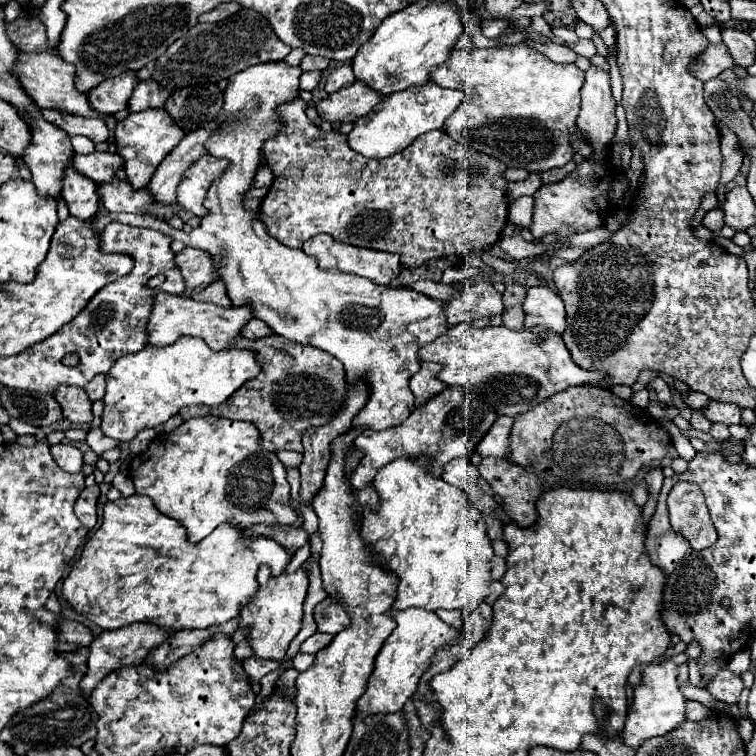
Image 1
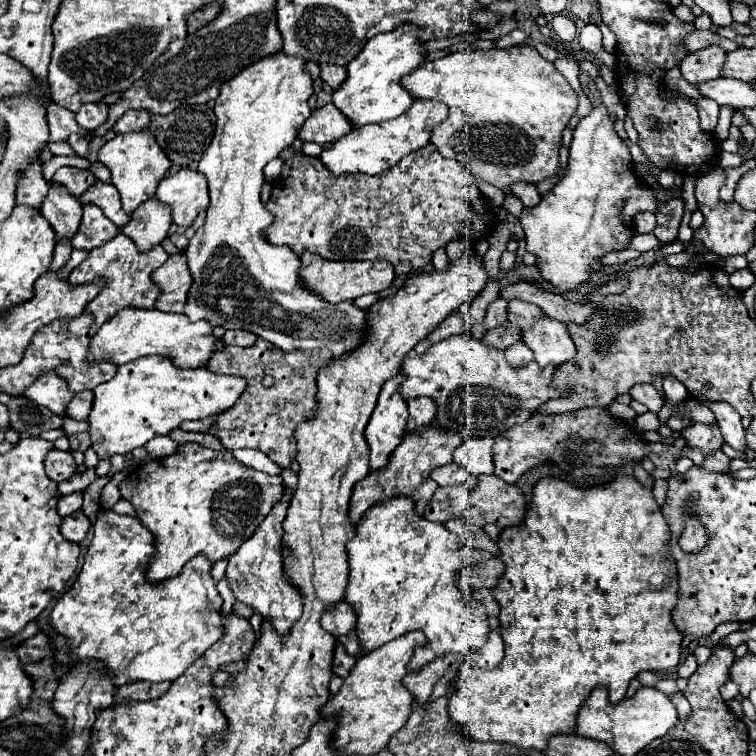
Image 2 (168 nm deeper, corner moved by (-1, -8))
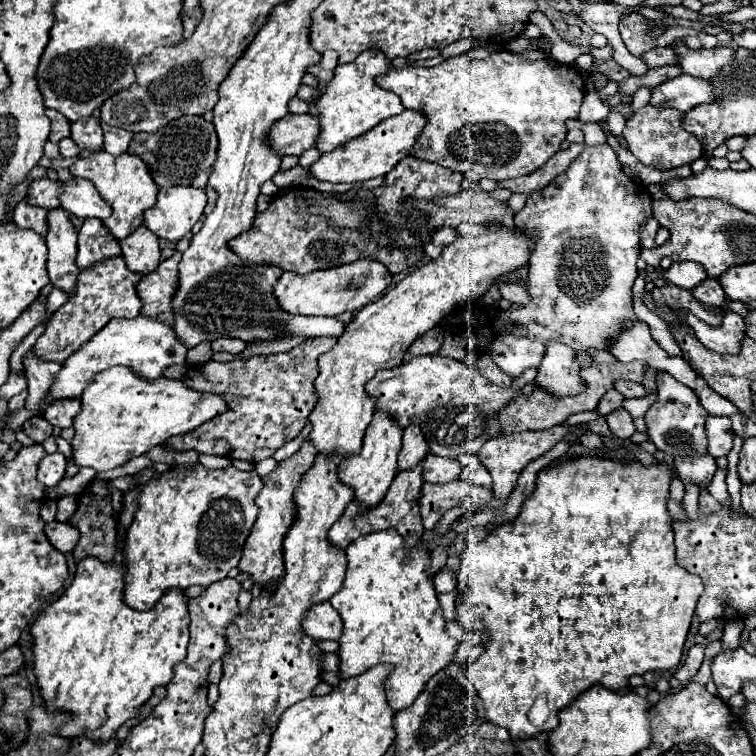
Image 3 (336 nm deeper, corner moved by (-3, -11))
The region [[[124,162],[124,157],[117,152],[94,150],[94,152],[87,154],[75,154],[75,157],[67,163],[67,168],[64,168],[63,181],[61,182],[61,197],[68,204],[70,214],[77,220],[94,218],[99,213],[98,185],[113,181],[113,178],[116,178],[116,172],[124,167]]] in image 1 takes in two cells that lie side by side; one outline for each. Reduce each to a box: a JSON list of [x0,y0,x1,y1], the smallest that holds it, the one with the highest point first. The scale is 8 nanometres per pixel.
[[72,151,124,185],[61,160,99,220]]

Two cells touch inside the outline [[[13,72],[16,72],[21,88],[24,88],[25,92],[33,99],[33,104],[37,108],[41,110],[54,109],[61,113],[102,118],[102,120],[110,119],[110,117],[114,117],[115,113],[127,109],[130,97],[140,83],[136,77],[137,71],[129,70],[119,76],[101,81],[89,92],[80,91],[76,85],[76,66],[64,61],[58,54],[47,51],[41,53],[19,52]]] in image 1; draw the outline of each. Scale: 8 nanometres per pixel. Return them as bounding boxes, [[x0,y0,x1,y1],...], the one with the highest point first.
[[13,52,114,120],[88,71,140,114]]

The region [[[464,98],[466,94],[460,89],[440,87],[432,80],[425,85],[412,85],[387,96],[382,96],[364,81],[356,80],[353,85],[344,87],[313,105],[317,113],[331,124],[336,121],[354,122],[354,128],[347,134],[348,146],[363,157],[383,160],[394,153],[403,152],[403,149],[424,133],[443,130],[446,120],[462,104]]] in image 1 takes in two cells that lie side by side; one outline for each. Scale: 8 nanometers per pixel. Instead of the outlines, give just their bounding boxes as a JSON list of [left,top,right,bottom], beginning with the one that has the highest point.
[[313,80,382,124],[348,81,466,159]]

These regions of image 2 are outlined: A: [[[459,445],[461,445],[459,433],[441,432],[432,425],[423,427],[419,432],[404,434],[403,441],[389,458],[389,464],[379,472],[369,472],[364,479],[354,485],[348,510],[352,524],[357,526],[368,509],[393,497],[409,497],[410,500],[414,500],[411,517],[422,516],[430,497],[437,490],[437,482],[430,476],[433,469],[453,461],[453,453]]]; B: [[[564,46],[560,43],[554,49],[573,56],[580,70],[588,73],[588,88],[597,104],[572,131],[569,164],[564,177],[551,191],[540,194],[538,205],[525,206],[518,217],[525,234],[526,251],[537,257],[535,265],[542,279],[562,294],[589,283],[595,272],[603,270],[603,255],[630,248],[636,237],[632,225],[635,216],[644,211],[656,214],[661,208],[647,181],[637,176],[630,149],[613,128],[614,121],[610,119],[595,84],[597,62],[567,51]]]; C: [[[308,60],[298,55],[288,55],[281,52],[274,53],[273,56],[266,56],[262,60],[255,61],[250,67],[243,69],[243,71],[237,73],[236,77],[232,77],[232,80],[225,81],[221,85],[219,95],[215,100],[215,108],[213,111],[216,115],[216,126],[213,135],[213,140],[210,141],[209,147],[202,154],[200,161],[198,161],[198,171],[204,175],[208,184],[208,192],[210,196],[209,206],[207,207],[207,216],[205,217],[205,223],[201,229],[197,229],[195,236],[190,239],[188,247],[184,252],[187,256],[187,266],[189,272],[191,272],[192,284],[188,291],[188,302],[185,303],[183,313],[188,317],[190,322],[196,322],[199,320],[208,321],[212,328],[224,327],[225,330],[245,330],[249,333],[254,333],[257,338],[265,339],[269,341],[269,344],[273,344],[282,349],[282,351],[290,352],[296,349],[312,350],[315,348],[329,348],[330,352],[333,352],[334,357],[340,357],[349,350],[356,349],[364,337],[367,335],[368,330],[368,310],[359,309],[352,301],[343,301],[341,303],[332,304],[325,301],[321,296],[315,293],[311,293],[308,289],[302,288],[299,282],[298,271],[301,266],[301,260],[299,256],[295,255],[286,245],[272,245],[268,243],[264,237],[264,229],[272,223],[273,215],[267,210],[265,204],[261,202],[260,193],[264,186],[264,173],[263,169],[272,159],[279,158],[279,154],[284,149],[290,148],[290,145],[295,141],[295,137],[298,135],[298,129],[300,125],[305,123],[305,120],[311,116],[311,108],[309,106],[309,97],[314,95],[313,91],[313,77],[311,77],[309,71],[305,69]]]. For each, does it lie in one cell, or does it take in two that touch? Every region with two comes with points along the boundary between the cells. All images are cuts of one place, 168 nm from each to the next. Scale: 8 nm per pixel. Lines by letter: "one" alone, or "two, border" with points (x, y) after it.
A: one
B: one
C: one

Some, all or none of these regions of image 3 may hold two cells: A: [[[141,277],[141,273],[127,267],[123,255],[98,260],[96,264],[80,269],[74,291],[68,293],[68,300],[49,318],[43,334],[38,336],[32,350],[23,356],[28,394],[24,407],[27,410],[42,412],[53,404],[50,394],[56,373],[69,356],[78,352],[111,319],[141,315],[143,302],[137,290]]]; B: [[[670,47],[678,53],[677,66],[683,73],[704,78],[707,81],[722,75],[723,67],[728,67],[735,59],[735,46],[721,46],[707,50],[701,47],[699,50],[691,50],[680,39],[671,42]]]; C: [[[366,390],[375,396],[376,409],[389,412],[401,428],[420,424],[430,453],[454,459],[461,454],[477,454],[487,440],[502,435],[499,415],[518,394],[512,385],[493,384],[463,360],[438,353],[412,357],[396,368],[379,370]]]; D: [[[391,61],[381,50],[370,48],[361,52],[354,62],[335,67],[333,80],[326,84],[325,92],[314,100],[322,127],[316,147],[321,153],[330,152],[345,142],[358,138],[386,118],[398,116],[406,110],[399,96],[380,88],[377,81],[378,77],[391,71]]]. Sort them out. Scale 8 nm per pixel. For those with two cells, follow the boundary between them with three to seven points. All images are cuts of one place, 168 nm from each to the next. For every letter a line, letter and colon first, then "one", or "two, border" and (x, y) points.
A: two, border (32, 350), (40, 359), (56, 361), (61, 365)
B: one
C: one
D: one

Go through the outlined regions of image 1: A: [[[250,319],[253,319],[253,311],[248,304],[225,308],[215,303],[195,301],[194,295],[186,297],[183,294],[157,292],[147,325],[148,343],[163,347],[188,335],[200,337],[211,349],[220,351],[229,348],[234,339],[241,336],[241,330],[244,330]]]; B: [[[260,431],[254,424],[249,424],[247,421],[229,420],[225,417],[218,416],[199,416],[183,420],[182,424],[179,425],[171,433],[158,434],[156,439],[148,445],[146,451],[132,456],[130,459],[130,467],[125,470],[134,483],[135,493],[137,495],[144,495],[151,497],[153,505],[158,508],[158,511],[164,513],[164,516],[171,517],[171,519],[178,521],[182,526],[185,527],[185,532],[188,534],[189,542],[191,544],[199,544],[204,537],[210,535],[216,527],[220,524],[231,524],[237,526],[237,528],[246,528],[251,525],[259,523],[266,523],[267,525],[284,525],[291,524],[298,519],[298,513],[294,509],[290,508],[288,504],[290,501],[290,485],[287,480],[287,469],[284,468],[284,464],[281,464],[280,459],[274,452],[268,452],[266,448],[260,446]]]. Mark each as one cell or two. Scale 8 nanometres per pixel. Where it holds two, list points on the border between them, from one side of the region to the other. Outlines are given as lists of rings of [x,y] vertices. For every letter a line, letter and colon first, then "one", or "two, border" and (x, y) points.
A: one
B: one

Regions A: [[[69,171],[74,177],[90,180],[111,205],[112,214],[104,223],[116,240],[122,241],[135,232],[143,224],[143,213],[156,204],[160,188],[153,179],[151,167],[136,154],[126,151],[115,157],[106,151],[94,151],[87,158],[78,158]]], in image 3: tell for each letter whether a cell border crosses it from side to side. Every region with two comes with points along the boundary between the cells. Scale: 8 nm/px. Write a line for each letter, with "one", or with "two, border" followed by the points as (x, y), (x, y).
A: one

